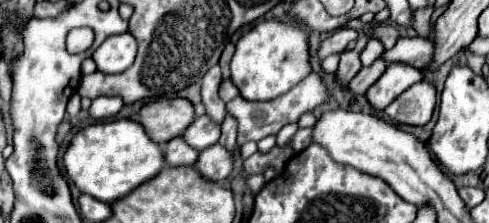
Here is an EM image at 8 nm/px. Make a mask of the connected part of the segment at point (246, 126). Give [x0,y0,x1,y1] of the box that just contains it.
[227,73,327,145]

